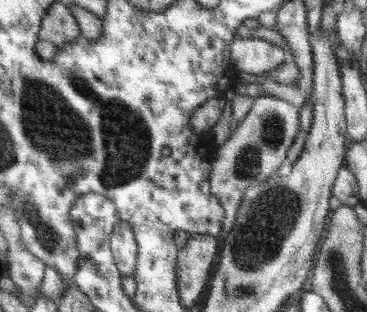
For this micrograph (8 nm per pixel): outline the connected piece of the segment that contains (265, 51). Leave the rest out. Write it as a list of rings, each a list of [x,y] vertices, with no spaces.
[[[241,25],[229,47],[229,62],[236,70],[252,75],[265,75],[279,69],[286,60],[281,47],[262,39],[251,38],[252,29]]]

